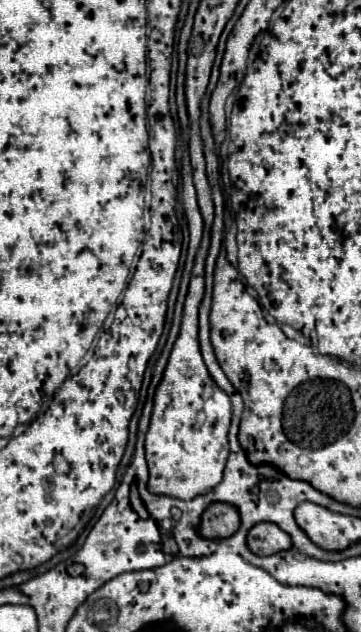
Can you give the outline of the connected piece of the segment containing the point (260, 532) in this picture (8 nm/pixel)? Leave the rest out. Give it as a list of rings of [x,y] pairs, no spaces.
[[[258,523],[248,533],[248,549],[260,557],[290,549],[290,545],[290,537],[274,523]]]

